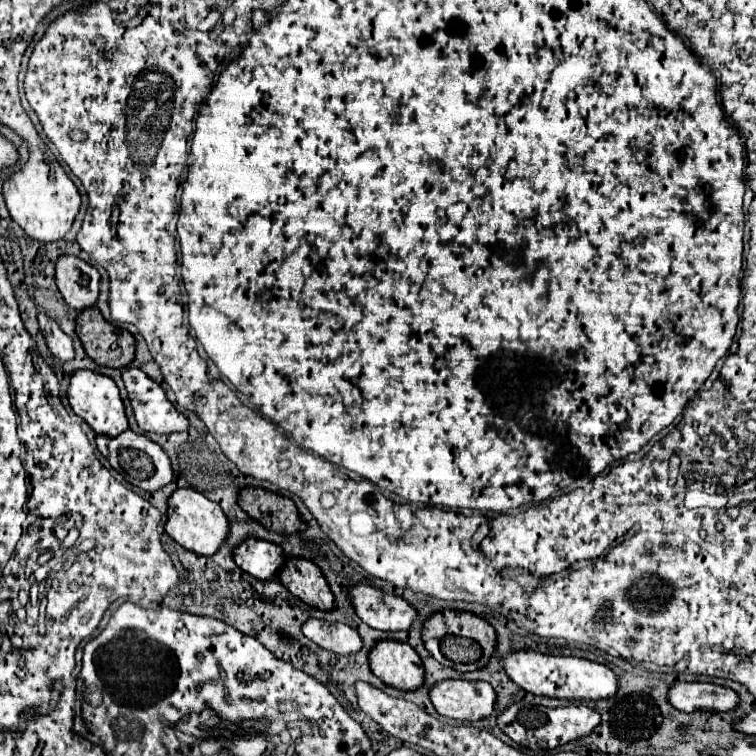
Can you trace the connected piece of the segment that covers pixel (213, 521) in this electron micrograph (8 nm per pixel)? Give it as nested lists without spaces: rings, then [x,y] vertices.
[[[177,489],[171,497],[169,497],[169,511],[167,511],[167,525],[165,531],[185,549],[203,555],[203,557],[211,557],[215,555],[221,545],[227,541],[229,537],[229,519],[225,517],[223,509],[209,501],[205,495],[201,495],[195,489]]]

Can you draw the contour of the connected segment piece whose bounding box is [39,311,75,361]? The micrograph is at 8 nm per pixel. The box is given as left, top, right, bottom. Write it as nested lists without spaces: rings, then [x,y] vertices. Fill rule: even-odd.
[[[43,311],[39,313],[39,329],[47,341],[47,347],[49,351],[61,359],[61,361],[71,361],[75,357],[75,351],[73,351],[73,341],[69,335],[65,335],[61,331],[61,327],[51,319],[47,317]]]

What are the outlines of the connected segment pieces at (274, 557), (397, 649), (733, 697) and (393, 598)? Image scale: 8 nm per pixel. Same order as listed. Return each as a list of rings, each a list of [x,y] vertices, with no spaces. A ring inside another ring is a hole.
[[[245,539],[245,543],[235,549],[233,559],[243,571],[253,575],[255,579],[271,581],[277,579],[287,557],[283,549],[275,543],[263,539]]]
[[[383,641],[373,647],[369,665],[383,683],[399,691],[417,691],[425,683],[421,657],[407,643]]]
[[[675,683],[669,689],[669,703],[679,711],[733,711],[739,705],[739,695],[721,685],[713,683]]]
[[[359,583],[349,589],[353,607],[363,623],[379,631],[409,631],[417,621],[417,609],[397,595],[381,593],[371,585]]]

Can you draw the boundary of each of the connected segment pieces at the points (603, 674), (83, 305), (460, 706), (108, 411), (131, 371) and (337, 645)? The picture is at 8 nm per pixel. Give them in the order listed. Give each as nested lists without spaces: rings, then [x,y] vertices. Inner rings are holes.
[[[517,651],[505,657],[503,667],[505,673],[511,677],[511,681],[517,683],[521,689],[535,695],[555,697],[555,699],[599,701],[617,695],[617,687],[619,687],[617,675],[609,667],[579,657],[555,657],[555,655],[535,653],[535,651]]]
[[[61,255],[57,261],[55,281],[65,303],[75,311],[95,307],[99,299],[101,277],[93,265],[73,255]]]
[[[441,681],[429,695],[437,713],[455,721],[481,721],[493,713],[497,701],[497,693],[485,681]]]
[[[75,371],[71,375],[71,385],[67,391],[69,405],[77,417],[81,417],[97,435],[107,435],[107,437],[117,437],[119,433],[127,431],[127,417],[125,417],[125,407],[119,397],[119,389],[113,379],[107,375],[95,373],[95,371]]]
[[[127,367],[123,371],[123,383],[129,393],[135,419],[145,433],[171,435],[189,429],[187,415],[177,411],[165,397],[161,385],[151,381],[141,369]]]
[[[309,619],[303,625],[303,635],[315,641],[319,647],[333,651],[337,655],[355,655],[363,649],[363,641],[345,623],[329,623],[323,619]]]

